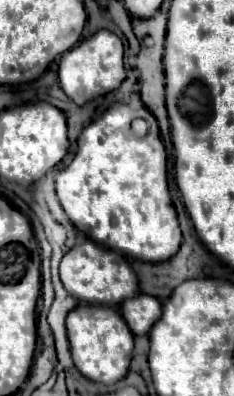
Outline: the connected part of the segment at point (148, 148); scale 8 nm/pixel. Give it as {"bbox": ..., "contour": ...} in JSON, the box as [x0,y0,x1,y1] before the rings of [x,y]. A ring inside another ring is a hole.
{"bbox":[56,99,182,262],"contour":[[[135,99],[132,106],[114,103],[112,108],[108,108],[82,130],[82,134],[78,136],[78,152],[74,160],[56,176],[56,194],[70,222],[90,240],[102,246],[122,250],[122,254],[144,262],[164,262],[180,248],[182,234],[166,182],[166,150],[160,140],[156,118],[148,112],[140,99]],[[138,118],[148,124],[144,136],[136,136],[132,132],[130,124]]]}

